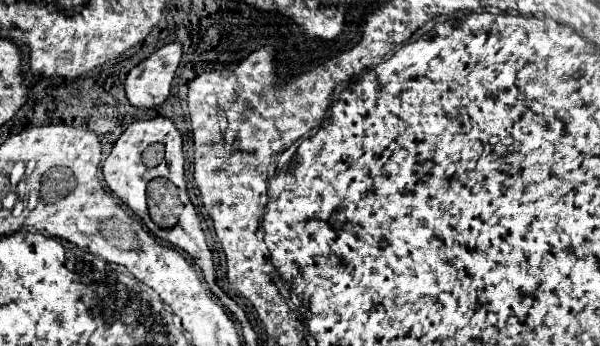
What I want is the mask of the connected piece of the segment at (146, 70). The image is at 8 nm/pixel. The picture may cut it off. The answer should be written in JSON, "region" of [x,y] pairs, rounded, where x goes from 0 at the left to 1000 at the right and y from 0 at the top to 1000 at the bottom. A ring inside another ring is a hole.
{"region":[[[285,121],[268,145],[258,145],[245,173],[232,179],[208,231],[212,289],[228,312],[272,301],[285,272],[285,237],[302,168],[305,127]]]}

